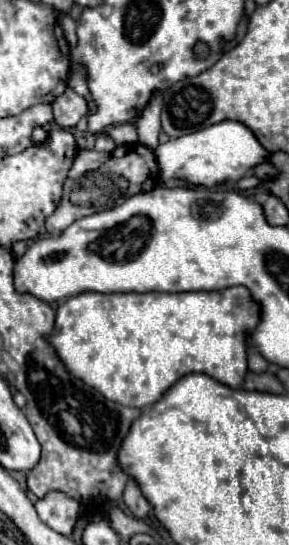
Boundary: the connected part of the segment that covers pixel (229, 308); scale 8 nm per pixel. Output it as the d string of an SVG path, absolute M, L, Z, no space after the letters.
M230 286L212 292L80 292L66 298L56 310L52 334L46 338L62 360L64 368L84 384L98 390L106 400L122 406L152 406L182 376L202 372L214 380L242 388L246 368L246 332L258 322L258 304L244 286Z

